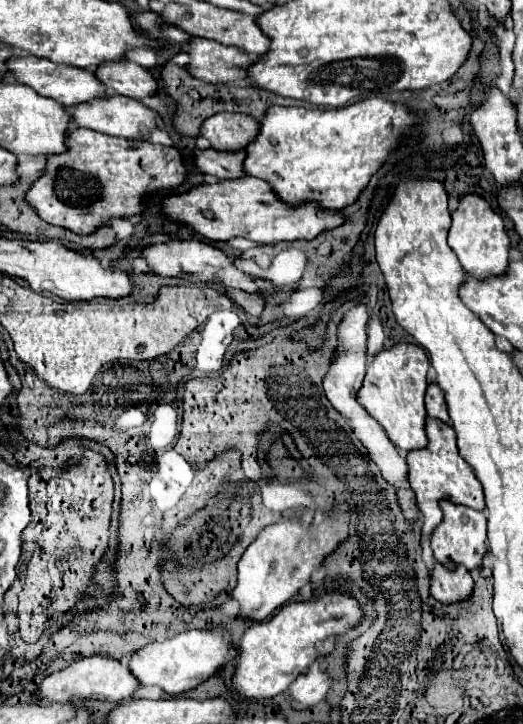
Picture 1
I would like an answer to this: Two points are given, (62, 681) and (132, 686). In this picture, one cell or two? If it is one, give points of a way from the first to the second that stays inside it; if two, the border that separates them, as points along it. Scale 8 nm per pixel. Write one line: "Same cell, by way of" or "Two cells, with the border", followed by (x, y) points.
Same cell, by way of (97, 670)

